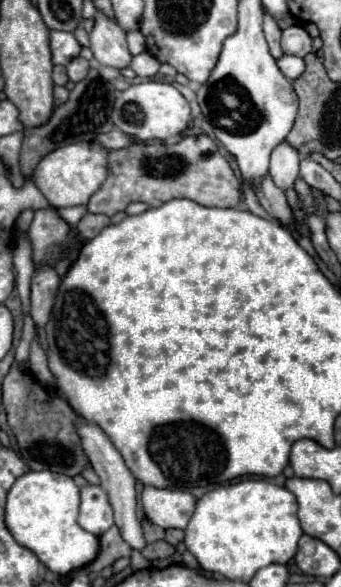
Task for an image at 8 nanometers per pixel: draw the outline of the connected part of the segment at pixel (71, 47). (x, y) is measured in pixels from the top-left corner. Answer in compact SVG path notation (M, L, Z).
M50 32L50 48L52 48L52 62L66 66L72 58L80 54L80 44L72 32Z

